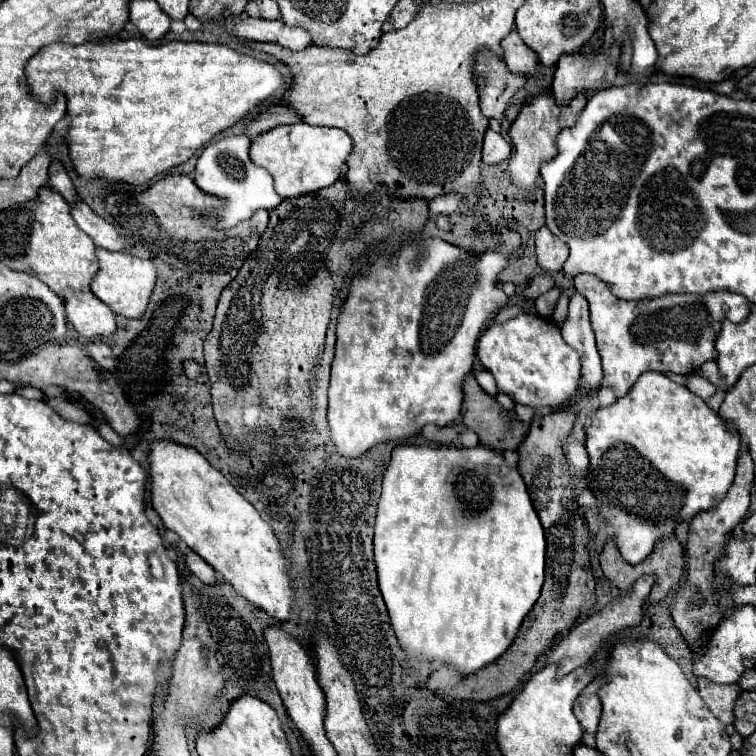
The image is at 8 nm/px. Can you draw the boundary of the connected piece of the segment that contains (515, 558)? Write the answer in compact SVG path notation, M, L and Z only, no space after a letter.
M401 444L393 450L387 472L383 474L383 490L377 504L377 518L375 518L375 538L373 538L373 552L375 552L375 566L377 566L377 580L379 590L383 594L391 626L395 630L395 636L399 640L401 650L407 654L407 658L417 658L419 662L439 662L453 666L461 676L471 676L479 668L489 666L495 662L505 648L509 648L521 628L521 622L535 606L541 586L543 586L543 574L546 568L547 540L545 532L541 528L541 522L537 520L535 508L529 500L525 482L521 480L519 472L505 466L505 460L499 452L487 450L485 446L477 448L453 448L453 446L411 446Z

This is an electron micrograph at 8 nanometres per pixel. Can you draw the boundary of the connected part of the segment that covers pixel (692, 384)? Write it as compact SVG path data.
M689 374L685 386L687 386L693 394L697 394L699 398L703 398L703 400L711 398L711 396L717 392L717 388L715 388L707 378L703 378L703 376L699 376L699 374Z

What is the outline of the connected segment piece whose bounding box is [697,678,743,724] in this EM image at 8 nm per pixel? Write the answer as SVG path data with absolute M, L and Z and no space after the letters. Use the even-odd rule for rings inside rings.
M697 678L697 690L723 724L733 724L733 706L743 692L739 684L715 684L707 678Z

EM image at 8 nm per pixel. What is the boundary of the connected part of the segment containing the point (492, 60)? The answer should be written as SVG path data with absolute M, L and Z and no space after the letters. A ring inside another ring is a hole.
M493 54L477 56L475 78L479 86L481 112L487 118L503 120L513 96L525 86L525 76L513 76L501 58Z

